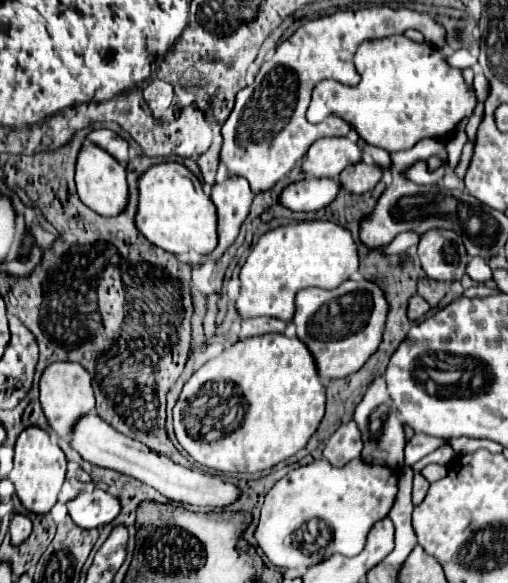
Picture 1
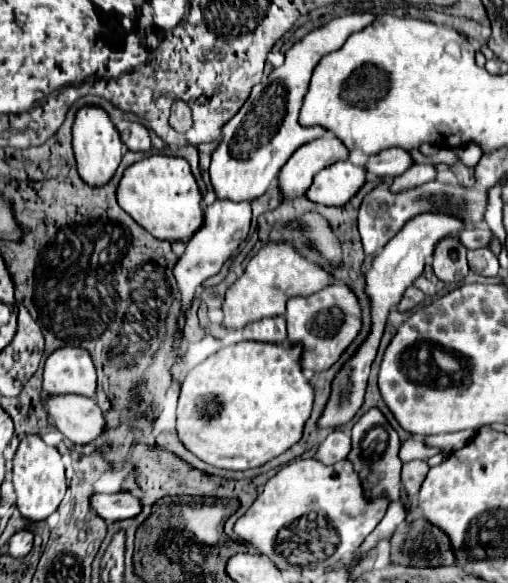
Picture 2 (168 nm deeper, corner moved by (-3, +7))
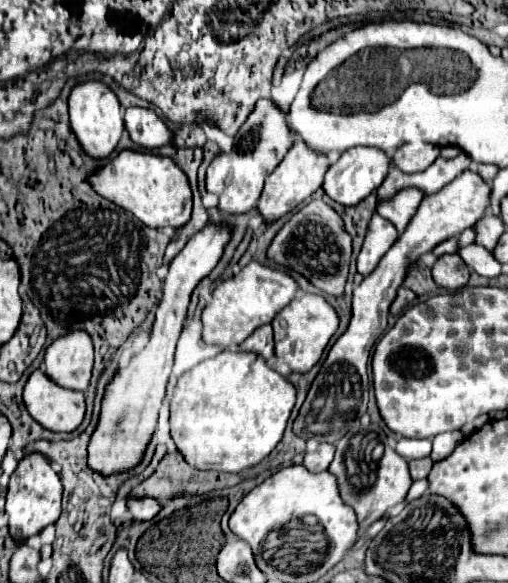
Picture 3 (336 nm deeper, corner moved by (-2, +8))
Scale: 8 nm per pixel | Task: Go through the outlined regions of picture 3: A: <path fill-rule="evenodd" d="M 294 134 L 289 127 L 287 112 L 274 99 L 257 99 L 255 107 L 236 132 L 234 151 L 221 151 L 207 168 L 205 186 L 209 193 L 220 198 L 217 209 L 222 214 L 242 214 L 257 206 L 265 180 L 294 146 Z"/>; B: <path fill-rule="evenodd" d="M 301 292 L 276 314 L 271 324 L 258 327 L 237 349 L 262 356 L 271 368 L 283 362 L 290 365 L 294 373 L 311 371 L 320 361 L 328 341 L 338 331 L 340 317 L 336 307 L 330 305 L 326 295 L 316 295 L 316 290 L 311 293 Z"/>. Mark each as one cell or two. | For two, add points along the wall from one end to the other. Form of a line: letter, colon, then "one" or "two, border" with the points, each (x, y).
A: one
B: two, border (271, 324), (274, 353), (278, 362)

